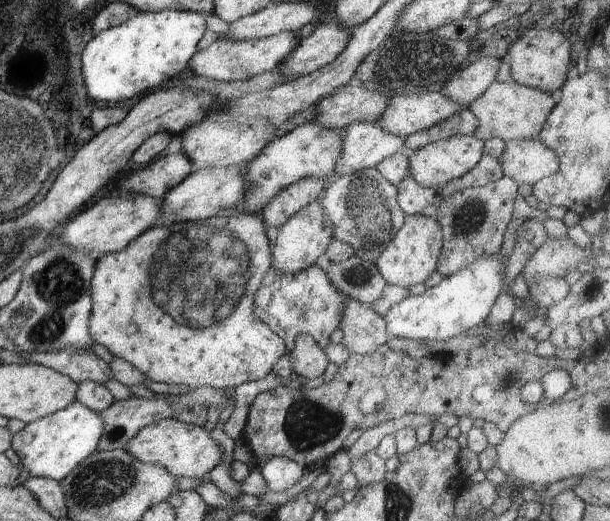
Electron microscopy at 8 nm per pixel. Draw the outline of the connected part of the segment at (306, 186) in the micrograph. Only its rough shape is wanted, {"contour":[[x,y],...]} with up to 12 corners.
{"contour":[[323,177],[288,185],[264,207],[262,220],[280,228],[327,187]]}

